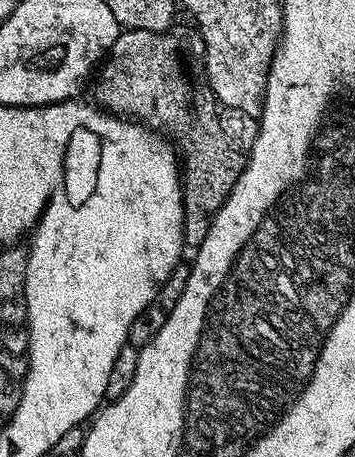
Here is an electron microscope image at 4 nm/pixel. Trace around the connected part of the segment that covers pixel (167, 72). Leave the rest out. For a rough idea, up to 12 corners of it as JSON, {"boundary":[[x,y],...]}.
{"boundary":[[123,29],[93,101],[169,139],[197,248],[242,175],[200,32]]}

